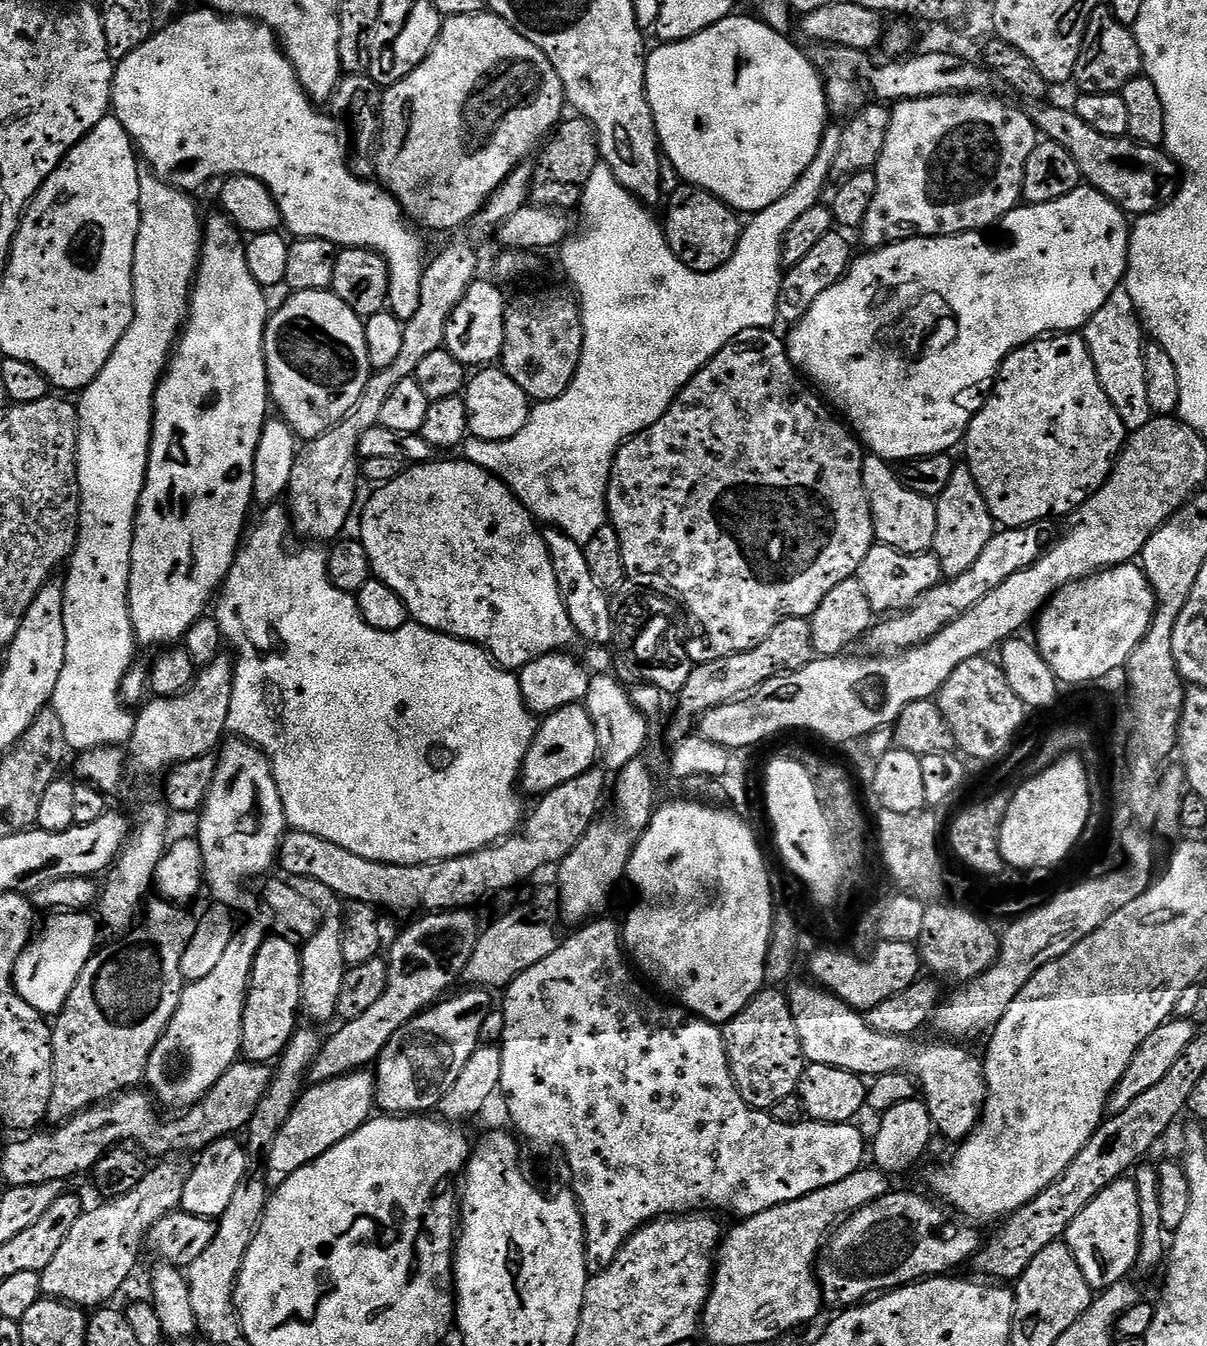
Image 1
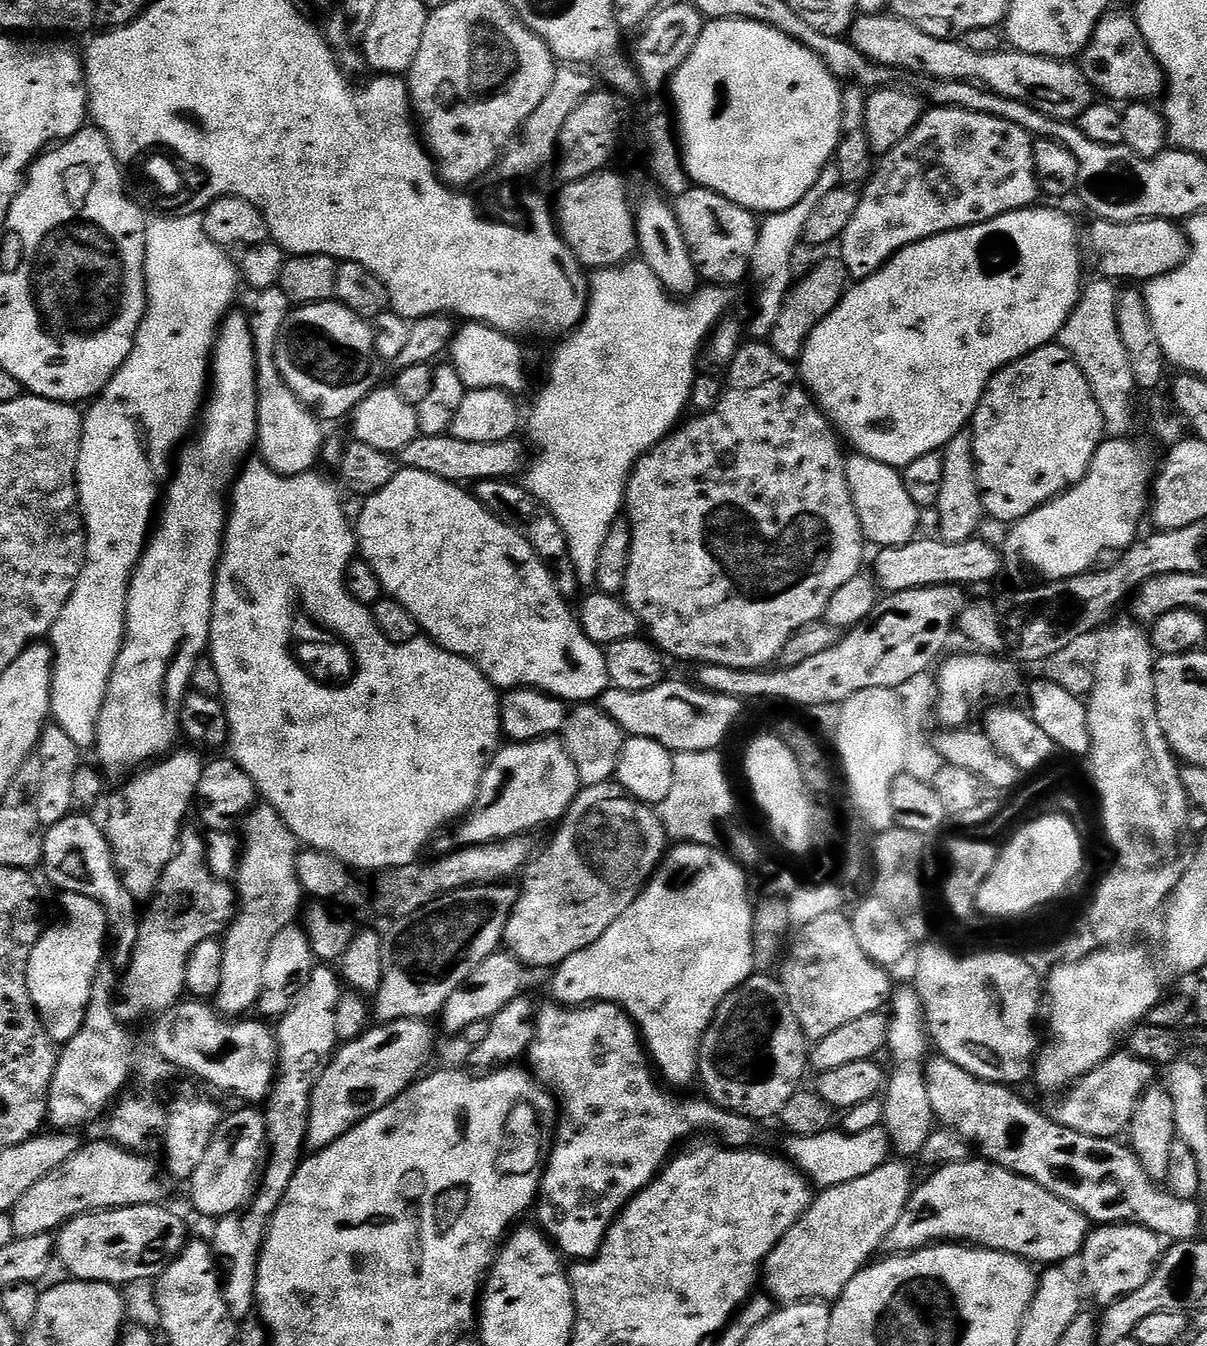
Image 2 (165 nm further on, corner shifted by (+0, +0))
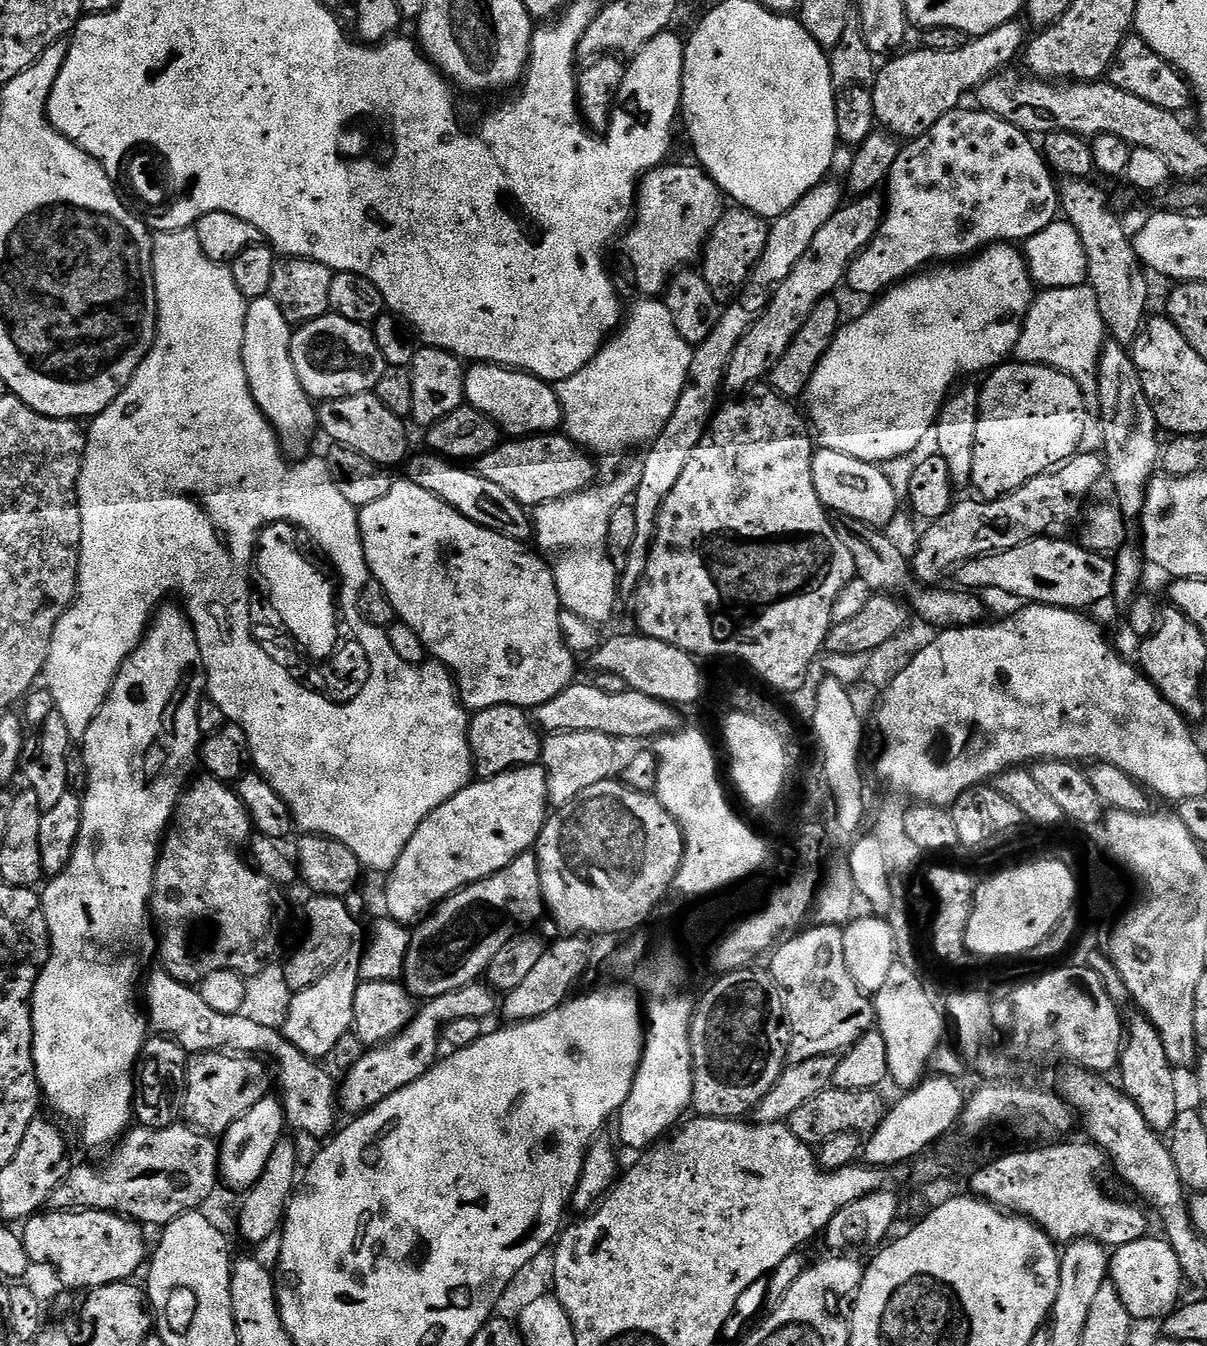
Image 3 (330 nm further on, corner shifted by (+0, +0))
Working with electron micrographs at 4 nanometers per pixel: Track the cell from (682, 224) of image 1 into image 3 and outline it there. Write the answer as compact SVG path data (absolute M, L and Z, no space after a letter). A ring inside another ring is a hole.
M739 206L725 211L718 226L710 234L707 246L704 247L702 257L702 275L704 281L714 290L716 299L721 302L732 302L737 299L738 293L747 285L752 274L752 268L762 258L766 250L769 221L762 216L755 216L747 208Z

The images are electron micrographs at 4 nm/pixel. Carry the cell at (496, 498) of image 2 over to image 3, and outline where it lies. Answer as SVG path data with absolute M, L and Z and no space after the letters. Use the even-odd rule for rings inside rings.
M427 454L428 456L413 455L407 461L406 478L414 482L414 486L422 486L422 490L430 490L434 498L442 498L442 502L449 504L458 514L470 518L478 526L486 530L494 530L494 534L502 534L511 540L528 542L534 536L534 520L529 509L519 504L502 486L495 482L486 482L471 467L461 466L456 462L449 462L443 456Z

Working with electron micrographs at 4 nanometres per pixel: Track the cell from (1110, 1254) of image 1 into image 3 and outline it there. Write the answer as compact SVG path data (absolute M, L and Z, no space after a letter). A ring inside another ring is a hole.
M1145 1238L1138 1242L1126 1242L1110 1256L1110 1282L1118 1290L1118 1298L1126 1305L1133 1321L1156 1320L1168 1315L1181 1299L1180 1291L1186 1288L1182 1270L1178 1266L1178 1254L1163 1238Z

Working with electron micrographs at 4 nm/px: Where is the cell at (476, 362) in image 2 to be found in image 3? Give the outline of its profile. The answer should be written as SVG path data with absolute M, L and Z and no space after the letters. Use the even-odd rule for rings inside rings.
M473 363L464 373L464 399L467 407L486 414L501 433L512 438L552 434L562 424L560 399L549 381L539 380L531 372L503 368L500 364Z

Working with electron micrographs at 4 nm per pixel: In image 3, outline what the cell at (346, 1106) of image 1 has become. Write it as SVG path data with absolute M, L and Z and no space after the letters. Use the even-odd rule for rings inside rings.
M477 982L429 1000L421 1008L424 1009L421 1012L419 1009L395 1038L369 1047L364 1056L358 1058L358 1062L354 1062L354 1066L343 1073L344 1081L341 1079L338 1084L338 1104L343 1111L345 1108L351 1114L369 1112L371 1108L378 1106L378 1102L390 1098L390 1094L422 1078L422 1074L429 1072L438 1059L436 1051L442 1048L444 1025L467 1016L487 1021L488 1016L495 1012L497 1015L498 996L487 983Z

